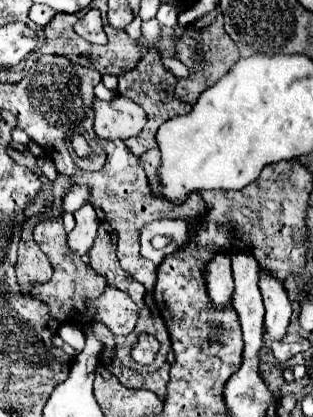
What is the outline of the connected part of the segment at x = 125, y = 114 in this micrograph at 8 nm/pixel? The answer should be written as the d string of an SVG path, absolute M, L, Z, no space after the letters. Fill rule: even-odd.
M115 96L109 102L95 100L93 110L95 134L101 140L127 140L131 136L137 136L147 122L147 116L141 106L123 96Z

